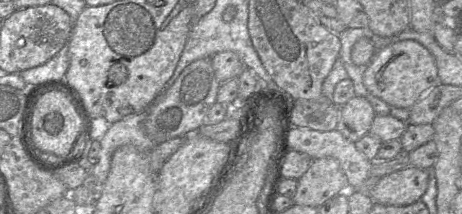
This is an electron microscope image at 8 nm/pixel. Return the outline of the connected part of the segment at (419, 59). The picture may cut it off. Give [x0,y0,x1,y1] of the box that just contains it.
[363,40,439,109]

